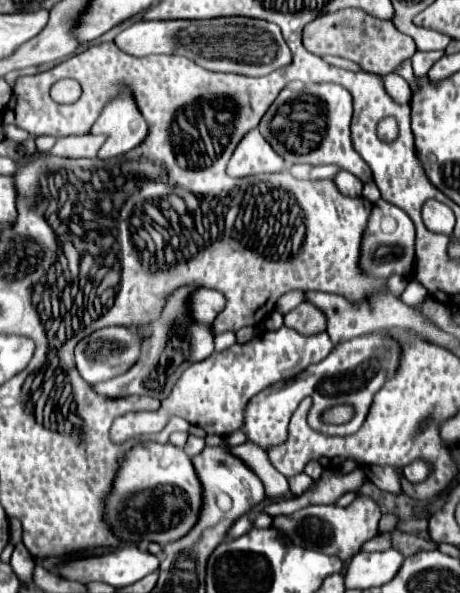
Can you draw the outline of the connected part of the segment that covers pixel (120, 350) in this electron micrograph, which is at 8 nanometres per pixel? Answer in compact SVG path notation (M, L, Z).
M121 326L95 330L93 334L83 338L75 346L77 370L79 370L81 378L87 384L91 384L91 386L97 384L97 382L105 382L109 378L115 378L115 376L127 372L129 366L135 364L137 358L139 358L139 336L135 332L131 332L131 330L127 330L127 328L121 328Z

